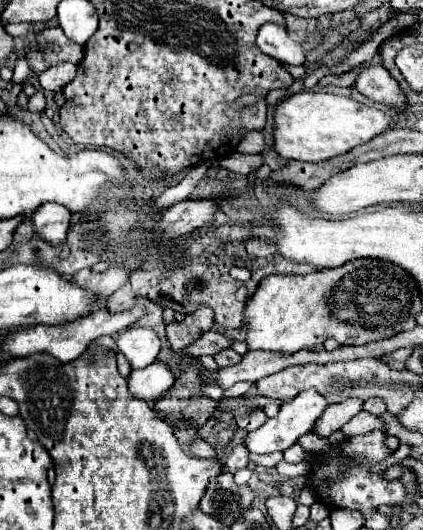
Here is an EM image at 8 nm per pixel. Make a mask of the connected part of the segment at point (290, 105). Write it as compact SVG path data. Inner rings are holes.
M298 92L274 108L274 150L288 160L302 162L322 162L340 154L350 152L352 148L372 140L374 136L388 130L392 116L378 108L368 108L352 98L334 96L326 92Z

